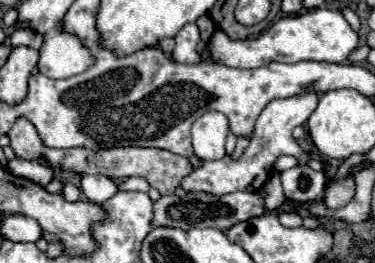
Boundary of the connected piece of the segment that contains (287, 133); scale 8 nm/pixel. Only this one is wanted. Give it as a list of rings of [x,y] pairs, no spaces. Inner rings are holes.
[[[308,91],[304,95],[270,101],[256,121],[254,135],[252,135],[250,145],[244,151],[244,155],[238,161],[234,161],[230,155],[226,155],[224,159],[218,159],[218,161],[204,161],[202,167],[194,169],[188,177],[184,177],[182,189],[204,191],[204,193],[212,193],[212,195],[228,195],[232,191],[260,193],[262,187],[266,185],[266,181],[270,179],[274,163],[280,155],[292,155],[298,159],[298,165],[306,165],[310,155],[296,143],[296,139],[292,137],[292,129],[296,125],[306,123],[310,113],[316,109],[316,103],[318,103],[318,95],[312,91]]]

